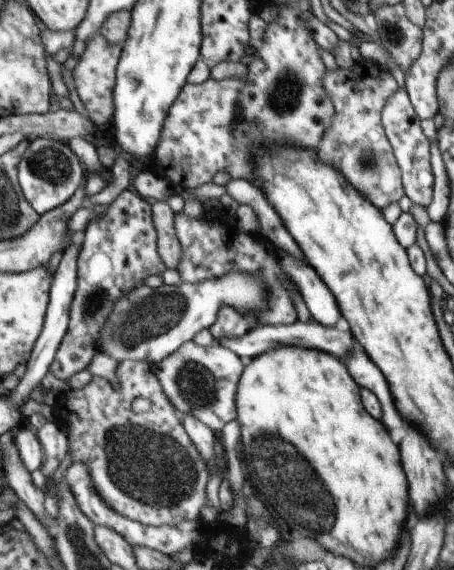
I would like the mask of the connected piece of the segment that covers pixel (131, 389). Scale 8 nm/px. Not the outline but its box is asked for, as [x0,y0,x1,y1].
[51,361,209,527]

